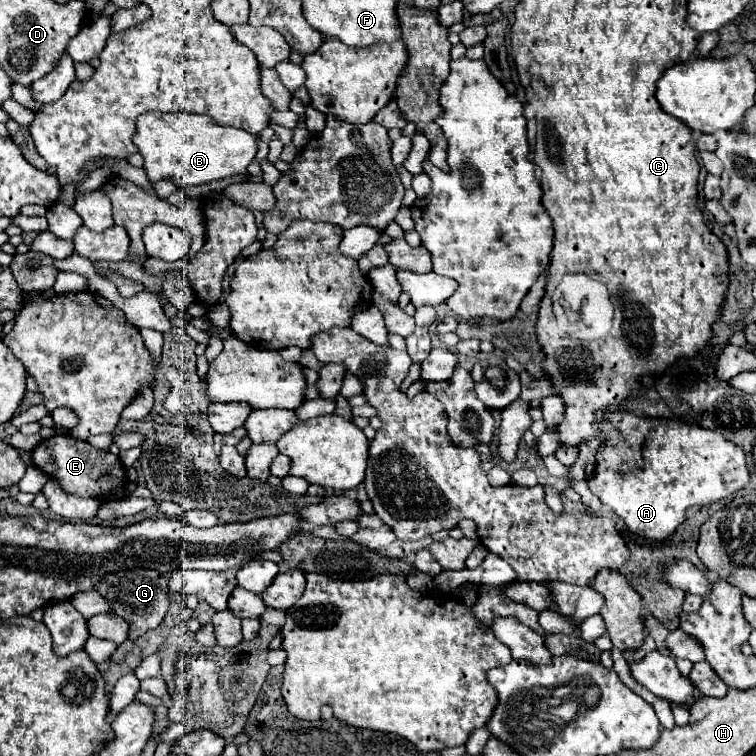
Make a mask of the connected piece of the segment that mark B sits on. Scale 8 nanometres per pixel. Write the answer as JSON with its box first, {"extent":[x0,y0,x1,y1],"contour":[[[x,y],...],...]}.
{"extent":[134,111,258,185],"contour":[[[150,111],[136,119],[136,135],[134,145],[144,157],[144,171],[150,183],[158,183],[162,179],[174,179],[178,185],[206,185],[220,179],[230,179],[236,175],[246,175],[246,167],[254,159],[258,145],[256,135],[246,133],[242,129],[224,127],[214,123],[210,117],[196,115],[196,113],[160,113]]]}

